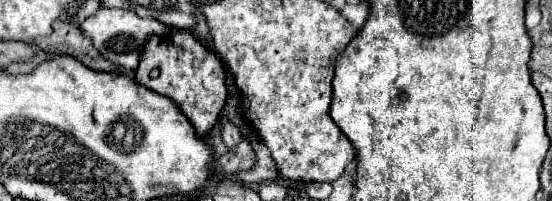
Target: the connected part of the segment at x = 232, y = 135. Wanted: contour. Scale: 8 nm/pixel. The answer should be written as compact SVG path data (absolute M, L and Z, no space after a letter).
M226 123L224 129L222 129L222 139L224 139L224 143L226 143L228 149L234 149L242 141L242 135L240 135L240 131L232 123Z

